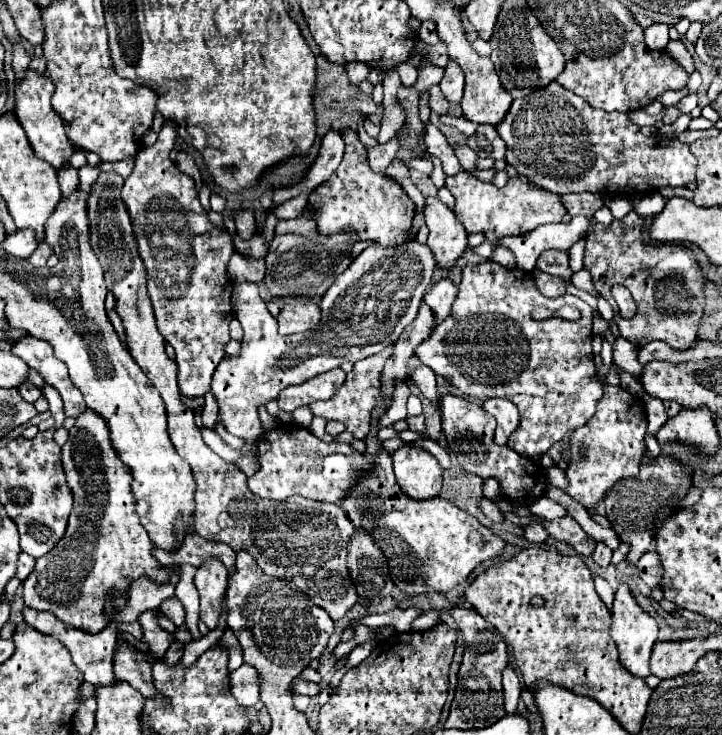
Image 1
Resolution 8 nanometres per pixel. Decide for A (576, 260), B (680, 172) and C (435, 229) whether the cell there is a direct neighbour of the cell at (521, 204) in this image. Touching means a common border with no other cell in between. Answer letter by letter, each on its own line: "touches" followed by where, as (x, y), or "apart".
A: apart
B: touches (549, 191)
C: touches (461, 223)

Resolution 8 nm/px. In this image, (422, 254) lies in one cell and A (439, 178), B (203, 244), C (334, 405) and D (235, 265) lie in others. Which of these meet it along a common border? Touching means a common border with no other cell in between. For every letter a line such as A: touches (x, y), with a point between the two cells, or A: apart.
A: apart
B: touches (231, 300)
C: touches (365, 357)
D: touches (247, 281)

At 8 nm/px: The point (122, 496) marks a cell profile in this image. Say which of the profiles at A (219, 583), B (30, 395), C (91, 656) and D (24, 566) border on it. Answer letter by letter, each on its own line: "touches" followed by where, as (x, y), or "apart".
A: touches (197, 592)
B: apart
C: touches (66, 622)
D: touches (31, 571)

